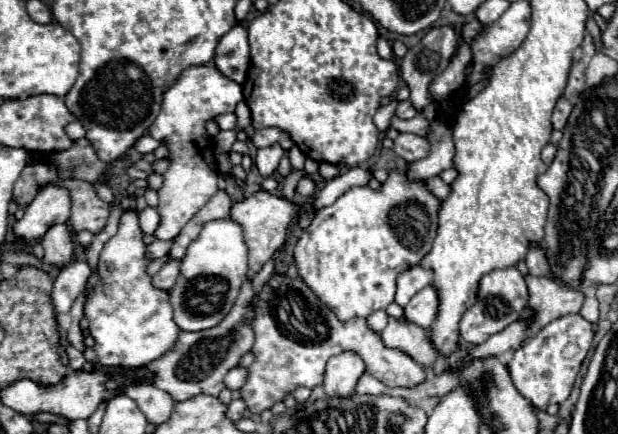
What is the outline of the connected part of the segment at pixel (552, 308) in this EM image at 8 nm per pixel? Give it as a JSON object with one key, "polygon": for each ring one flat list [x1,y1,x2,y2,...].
{"polygon":[[526,275,526,285,530,291,528,305,534,305,534,309,542,309,542,317,538,317,538,325,530,329,530,337,534,337,542,327,546,327,550,321,578,313,584,301,584,295,578,293,566,293,566,289,558,289,558,281,552,277,534,277]]}

